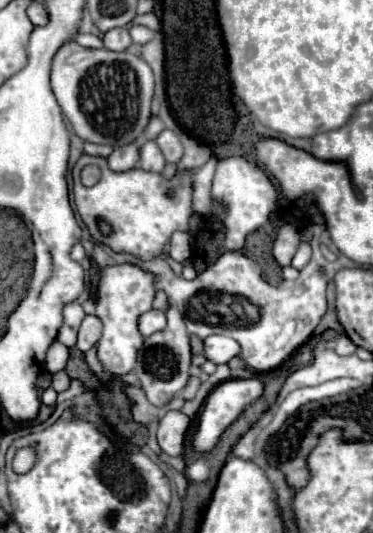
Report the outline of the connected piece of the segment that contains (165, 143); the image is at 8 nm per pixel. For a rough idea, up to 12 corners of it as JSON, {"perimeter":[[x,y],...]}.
{"perimeter":[[164,130],[156,144],[164,152],[166,162],[178,164],[182,144],[178,136]]}

